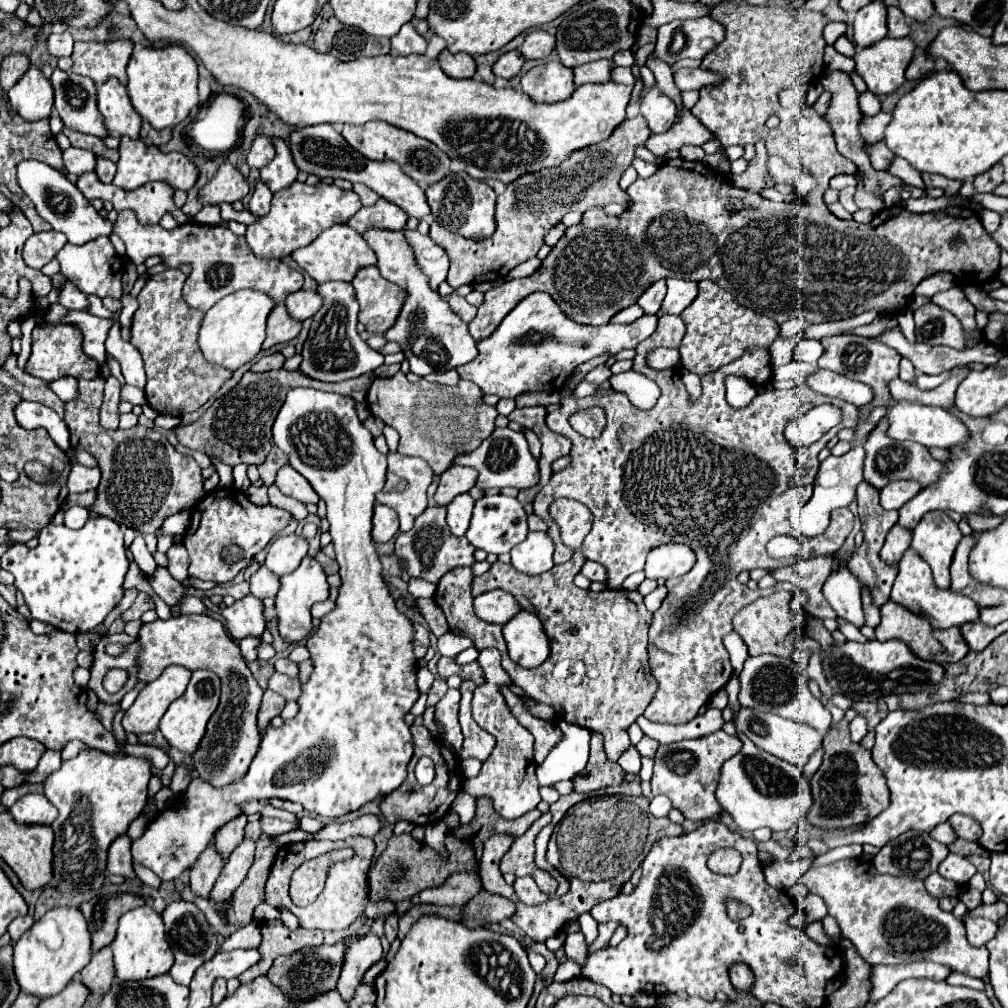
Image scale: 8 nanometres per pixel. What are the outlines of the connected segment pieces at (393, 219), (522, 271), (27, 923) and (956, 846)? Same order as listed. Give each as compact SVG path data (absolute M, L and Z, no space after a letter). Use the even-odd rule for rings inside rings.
M379 198L373 206L361 208L351 220L349 226L357 230L359 234L365 234L369 228L381 228L381 230L403 230L407 222L405 212L397 208L395 204L389 204L387 200Z
M531 258L531 260L527 260L511 270L506 276L506 280L530 276L537 268L539 268L539 264L541 264L539 258Z
M27 914L27 916L19 916L19 918L15 918L15 920L9 924L7 932L9 932L11 940L13 940L13 942L17 942L17 940L21 938L21 934L23 934L23 932L27 932L31 926L33 926L33 918Z
M957 838L955 842L951 842L949 844L949 850L955 852L955 854L961 854L961 856L969 856L969 854L977 854L977 856L983 856L983 858L989 858L991 856L977 842L967 842L967 840L961 840L961 838Z

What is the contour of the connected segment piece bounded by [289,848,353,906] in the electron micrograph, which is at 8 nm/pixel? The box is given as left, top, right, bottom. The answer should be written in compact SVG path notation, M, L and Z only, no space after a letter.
M350 848L332 850L329 854L317 856L315 860L309 860L309 862L301 864L291 876L289 896L291 896L293 904L297 904L297 906L311 904L317 898L317 894L321 892L323 884L325 884L327 868L335 862L343 861L352 856L353 850Z

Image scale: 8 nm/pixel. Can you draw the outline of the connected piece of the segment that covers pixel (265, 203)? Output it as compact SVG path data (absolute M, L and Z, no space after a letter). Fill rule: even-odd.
M259 182L259 184L255 186L255 192L253 192L251 200L249 200L249 212L251 212L253 216L265 216L265 214L269 212L271 196L273 196L271 190L269 190L263 182Z

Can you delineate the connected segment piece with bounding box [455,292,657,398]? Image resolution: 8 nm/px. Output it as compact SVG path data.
M533 292L525 300L521 300L499 324L499 328L485 340L475 342L477 344L477 360L471 360L469 364L455 368L459 378L475 382L485 394L497 394L499 398L515 398L523 392L561 392L565 388L567 378L573 374L573 370L597 356L611 354L625 348L635 348L639 342L643 342L647 336L651 336L657 328L657 316L641 316L639 320L631 324L605 324L605 326L581 326L573 320L569 320L561 308L555 304L555 300L545 292Z

